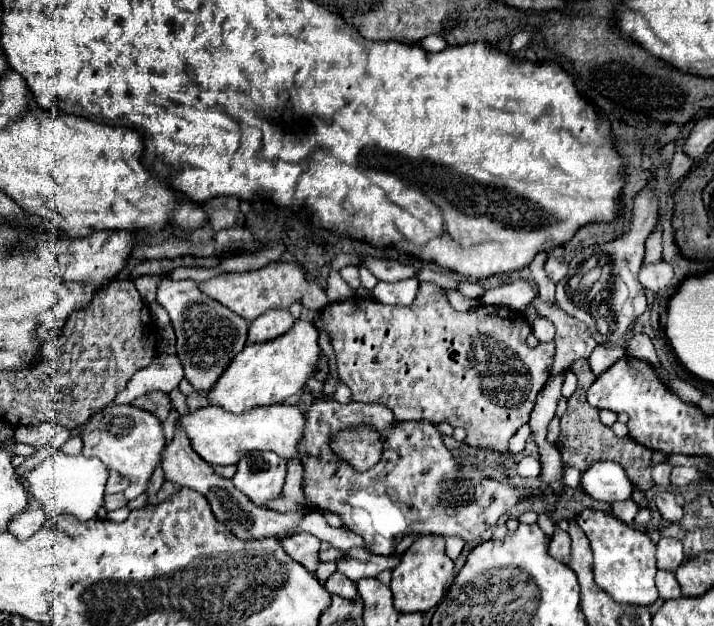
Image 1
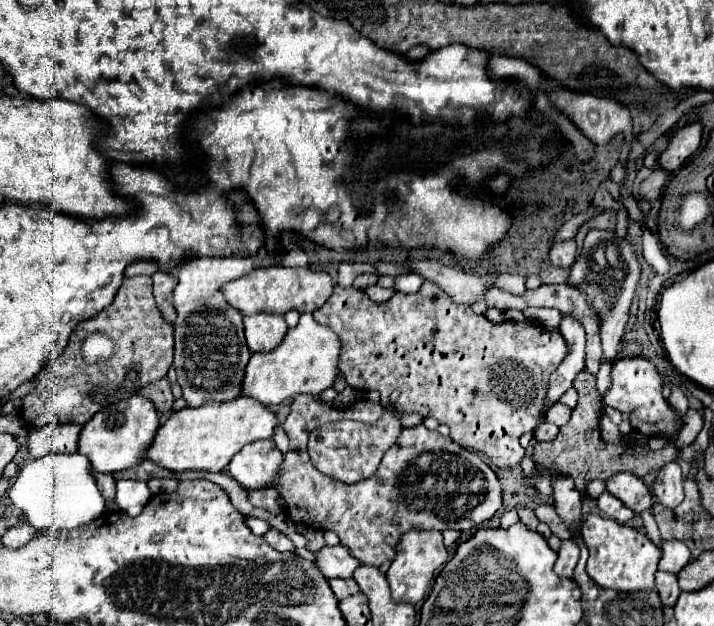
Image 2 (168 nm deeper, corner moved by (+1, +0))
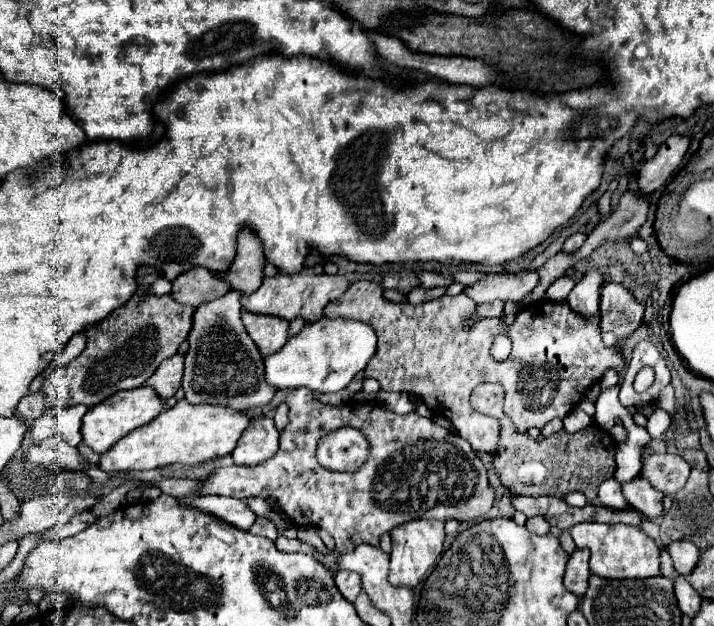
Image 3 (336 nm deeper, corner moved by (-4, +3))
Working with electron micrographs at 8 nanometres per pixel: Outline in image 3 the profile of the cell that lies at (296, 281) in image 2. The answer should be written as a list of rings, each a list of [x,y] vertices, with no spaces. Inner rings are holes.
[[[305,267],[299,275],[275,275],[275,277],[265,277],[263,285],[251,293],[251,295],[243,295],[241,297],[241,305],[251,311],[251,313],[259,313],[259,315],[275,315],[287,321],[293,321],[297,317],[301,317],[307,323],[319,321],[323,317],[323,309],[327,303],[337,301],[349,287],[349,279],[345,275],[327,275],[321,273],[317,275],[313,269]]]

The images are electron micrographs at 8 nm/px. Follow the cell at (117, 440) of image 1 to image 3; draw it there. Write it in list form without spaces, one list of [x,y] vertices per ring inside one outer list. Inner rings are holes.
[[[135,387],[135,389],[127,389],[127,391],[117,391],[115,395],[109,395],[107,399],[103,399],[103,403],[97,403],[95,407],[91,407],[85,417],[83,417],[83,425],[81,425],[81,435],[83,435],[83,443],[89,445],[93,451],[101,453],[111,449],[113,443],[117,443],[123,435],[127,435],[129,431],[149,423],[153,417],[157,417],[163,411],[161,399],[157,395],[157,391],[153,387]]]

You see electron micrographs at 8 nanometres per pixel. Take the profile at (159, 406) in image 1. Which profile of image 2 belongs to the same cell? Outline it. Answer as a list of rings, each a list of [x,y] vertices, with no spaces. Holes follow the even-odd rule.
[[[162,378],[158,382],[152,382],[150,386],[144,386],[142,390],[138,390],[140,396],[148,398],[156,410],[160,412],[172,412],[172,406],[174,406],[174,396],[170,392],[170,384],[168,384],[168,378]]]

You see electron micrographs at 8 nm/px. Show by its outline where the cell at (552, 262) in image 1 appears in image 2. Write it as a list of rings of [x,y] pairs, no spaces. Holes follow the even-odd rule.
[[[566,240],[566,242],[558,242],[558,244],[552,246],[552,250],[548,254],[548,260],[550,260],[552,266],[568,268],[574,262],[574,256],[576,256],[576,242]]]

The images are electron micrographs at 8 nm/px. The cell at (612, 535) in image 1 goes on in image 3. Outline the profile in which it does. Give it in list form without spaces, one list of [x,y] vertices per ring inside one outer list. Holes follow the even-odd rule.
[[[579,523],[569,529],[573,541],[581,549],[591,551],[591,571],[605,579],[643,579],[659,575],[659,547],[641,529],[633,525],[605,525],[605,523]]]

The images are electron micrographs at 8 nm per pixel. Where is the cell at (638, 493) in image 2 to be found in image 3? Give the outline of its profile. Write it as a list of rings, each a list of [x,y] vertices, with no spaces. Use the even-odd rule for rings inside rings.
[[[635,477],[633,481],[625,483],[623,495],[625,495],[627,503],[635,511],[645,515],[647,519],[655,519],[655,517],[663,515],[663,493],[657,491],[655,487],[651,487],[651,483],[647,483],[645,479]]]

